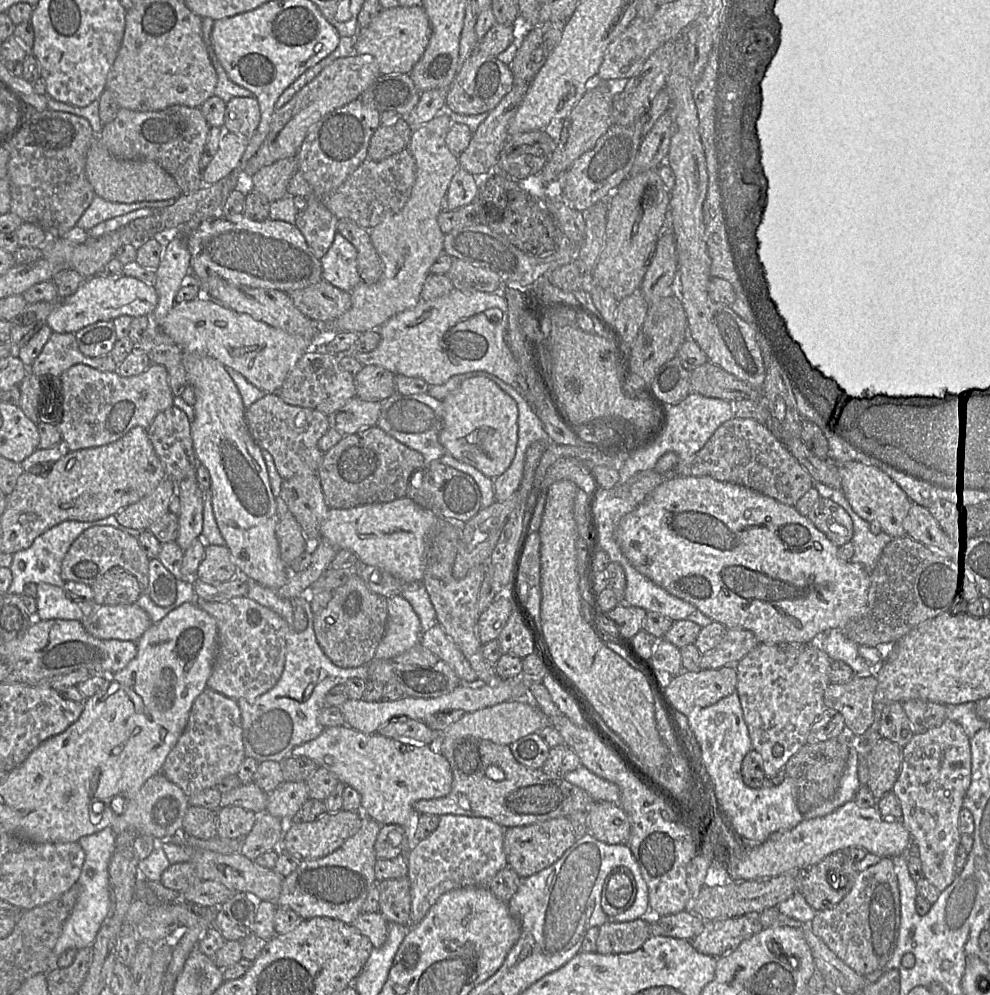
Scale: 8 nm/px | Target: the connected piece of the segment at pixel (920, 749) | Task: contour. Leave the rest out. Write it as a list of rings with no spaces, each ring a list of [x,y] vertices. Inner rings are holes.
[[[946,719],[939,727],[914,734],[903,747],[901,773],[892,792],[902,808],[902,823],[910,833],[924,877],[940,892],[956,877],[955,858],[960,846],[959,815],[971,784],[970,739],[962,727]]]

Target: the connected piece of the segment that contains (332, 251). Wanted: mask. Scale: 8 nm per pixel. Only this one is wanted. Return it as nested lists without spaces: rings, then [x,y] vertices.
[[[338,231],[320,262],[322,278],[339,289],[351,293],[362,282],[357,268],[357,250]]]

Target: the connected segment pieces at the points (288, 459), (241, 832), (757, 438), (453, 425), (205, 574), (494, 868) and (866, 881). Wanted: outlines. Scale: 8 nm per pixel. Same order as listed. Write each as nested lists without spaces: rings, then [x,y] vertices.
[[[267,393],[246,409],[245,416],[253,439],[272,455],[283,480],[318,473],[324,455],[318,448],[318,441],[330,428],[327,415],[311,408],[289,405],[277,393]]]
[[[238,806],[219,808],[217,837],[243,839],[251,831],[258,815]]]
[[[732,418],[718,427],[689,464],[681,464],[678,459],[673,475],[709,476],[718,481],[742,485],[790,506],[794,506],[814,487],[811,475],[765,425],[740,418]]]
[[[485,377],[464,380],[442,401],[443,427],[439,441],[455,459],[495,479],[510,466],[517,445],[518,411],[515,401]]]
[[[206,545],[204,556],[193,577],[206,583],[219,584],[238,575],[238,568],[226,545]]]
[[[446,814],[437,828],[407,851],[411,889],[410,926],[418,924],[446,892],[464,887],[488,887],[493,877],[507,867],[503,849],[504,828],[484,817]]]
[[[891,857],[859,871],[853,887],[833,908],[817,911],[810,922],[813,933],[847,966],[865,976],[891,959],[900,928],[900,891]]]

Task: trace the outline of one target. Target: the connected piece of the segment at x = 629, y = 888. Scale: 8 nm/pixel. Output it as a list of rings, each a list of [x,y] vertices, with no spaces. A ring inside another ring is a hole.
[[[625,867],[613,869],[606,877],[601,907],[608,917],[626,911],[634,902],[636,886],[632,873]]]

